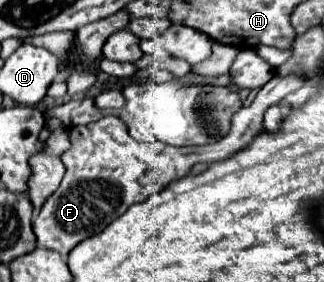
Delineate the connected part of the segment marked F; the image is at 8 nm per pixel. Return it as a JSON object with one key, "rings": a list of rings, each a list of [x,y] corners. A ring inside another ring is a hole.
{"rings":[[[275,73],[273,79],[257,93],[257,97],[253,99],[253,103],[249,107],[243,107],[241,111],[237,111],[233,115],[233,125],[231,125],[229,135],[223,137],[221,141],[213,143],[213,145],[173,147],[173,145],[165,145],[165,143],[159,143],[159,141],[141,143],[141,141],[135,141],[129,135],[125,123],[119,117],[113,117],[113,115],[111,117],[103,117],[103,119],[99,119],[95,123],[89,123],[89,125],[83,125],[83,127],[81,125],[71,127],[71,135],[69,135],[71,149],[61,155],[61,161],[63,161],[67,173],[65,173],[59,189],[45,201],[45,205],[39,211],[39,217],[33,223],[33,233],[37,233],[37,245],[39,247],[45,247],[45,249],[53,249],[53,251],[61,253],[63,257],[67,257],[69,251],[75,245],[79,245],[87,237],[93,237],[93,235],[101,233],[113,219],[117,219],[119,215],[123,215],[133,203],[145,201],[149,195],[165,189],[165,185],[169,185],[169,181],[175,181],[175,179],[185,177],[195,163],[207,163],[207,165],[211,165],[211,163],[221,161],[221,159],[227,159],[233,153],[237,153],[243,147],[247,147],[263,131],[263,113],[265,113],[265,109],[271,107],[271,105],[279,105],[285,95],[295,93],[305,83],[307,83],[307,77],[301,77],[301,73],[291,73],[289,77],[281,77],[279,73]],[[147,173],[153,173],[153,183],[147,183],[145,185],[143,183],[143,177]]]}

